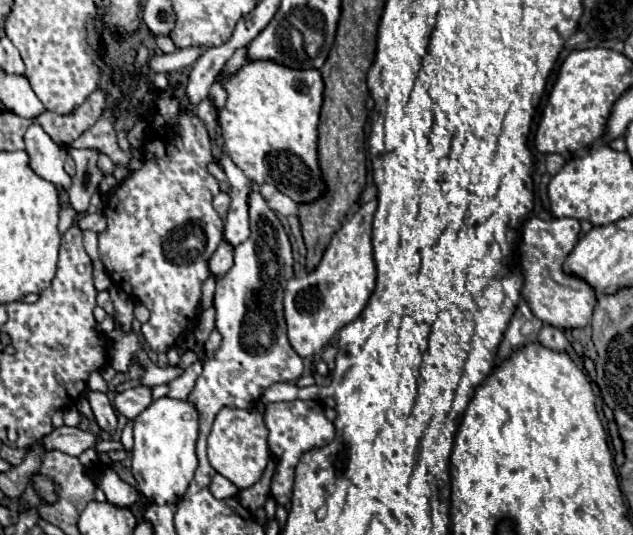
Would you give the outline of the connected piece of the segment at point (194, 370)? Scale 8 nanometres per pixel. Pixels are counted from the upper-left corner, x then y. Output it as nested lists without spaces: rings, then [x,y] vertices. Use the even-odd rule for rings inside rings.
[[[202,351],[202,353],[200,353],[200,359],[198,359],[196,363],[192,363],[190,367],[186,367],[184,373],[168,385],[168,389],[170,389],[170,391],[168,391],[168,397],[172,397],[172,399],[184,399],[184,401],[188,399],[188,395],[190,395],[190,391],[192,391],[192,387],[194,387],[194,381],[196,381],[198,375],[202,373],[204,359],[206,359],[206,355],[204,355],[204,351]]]

